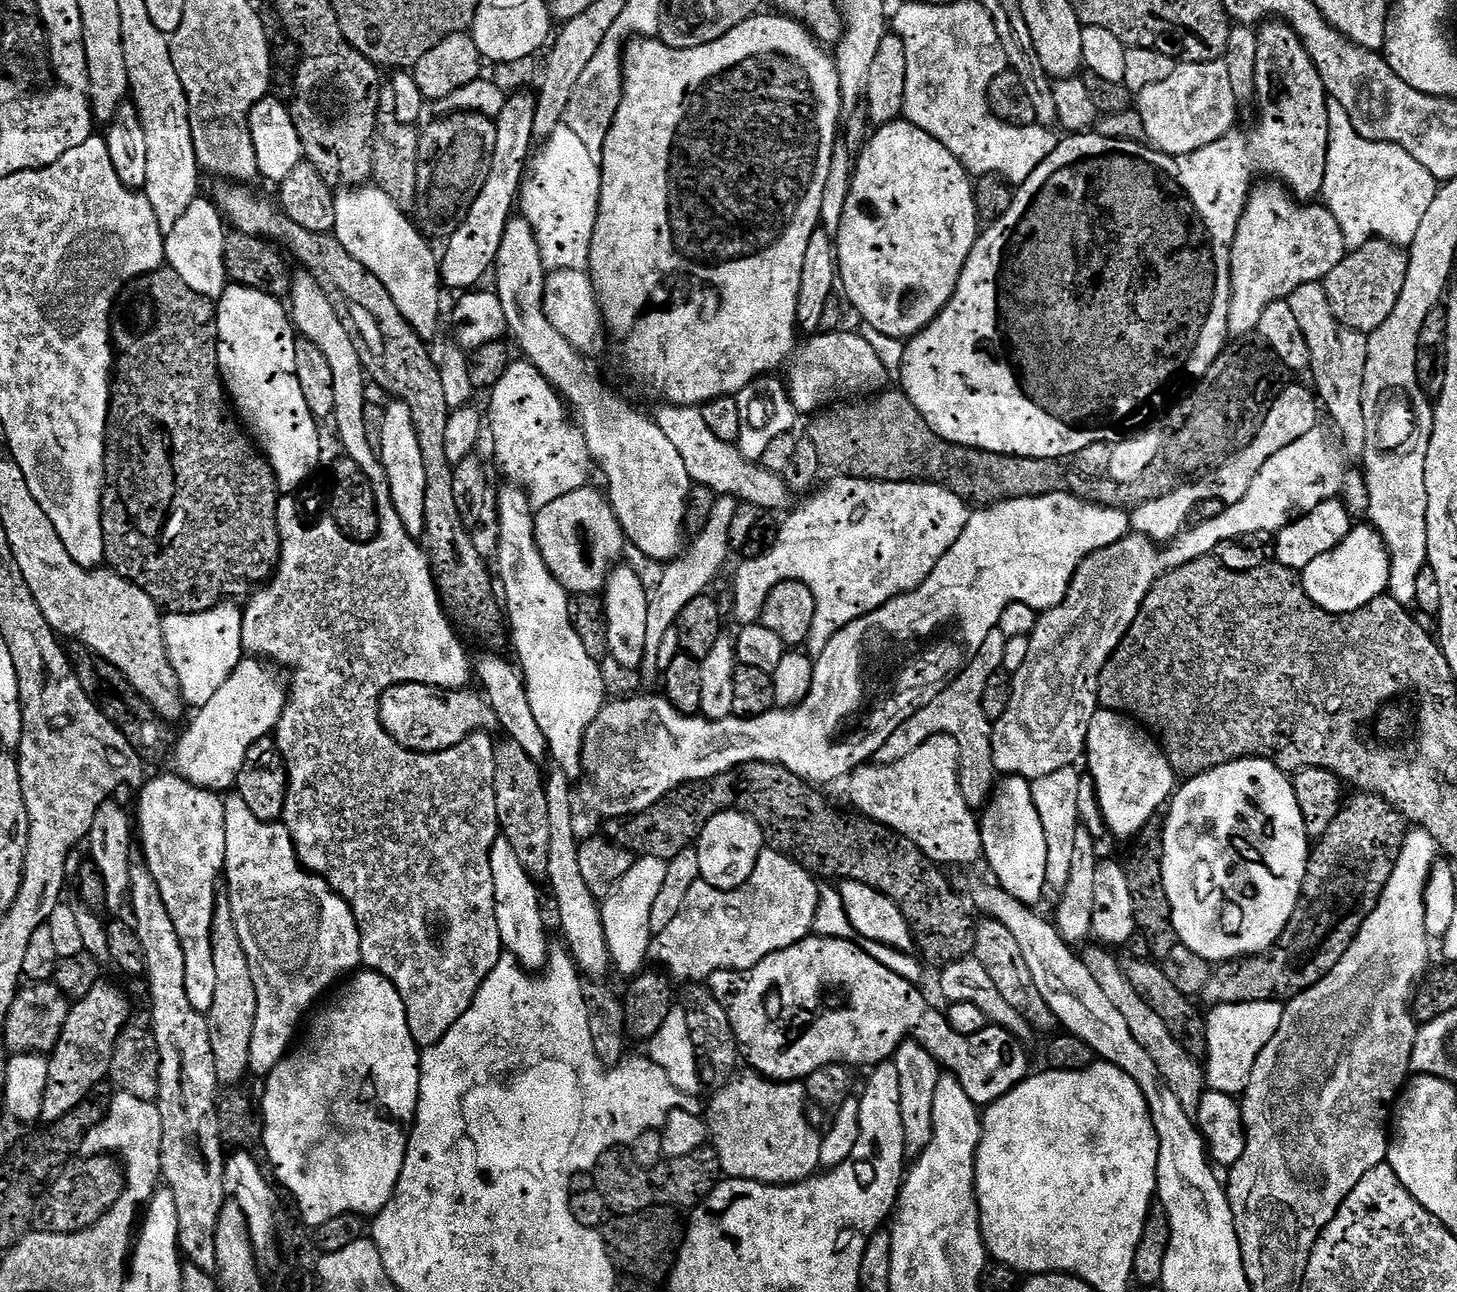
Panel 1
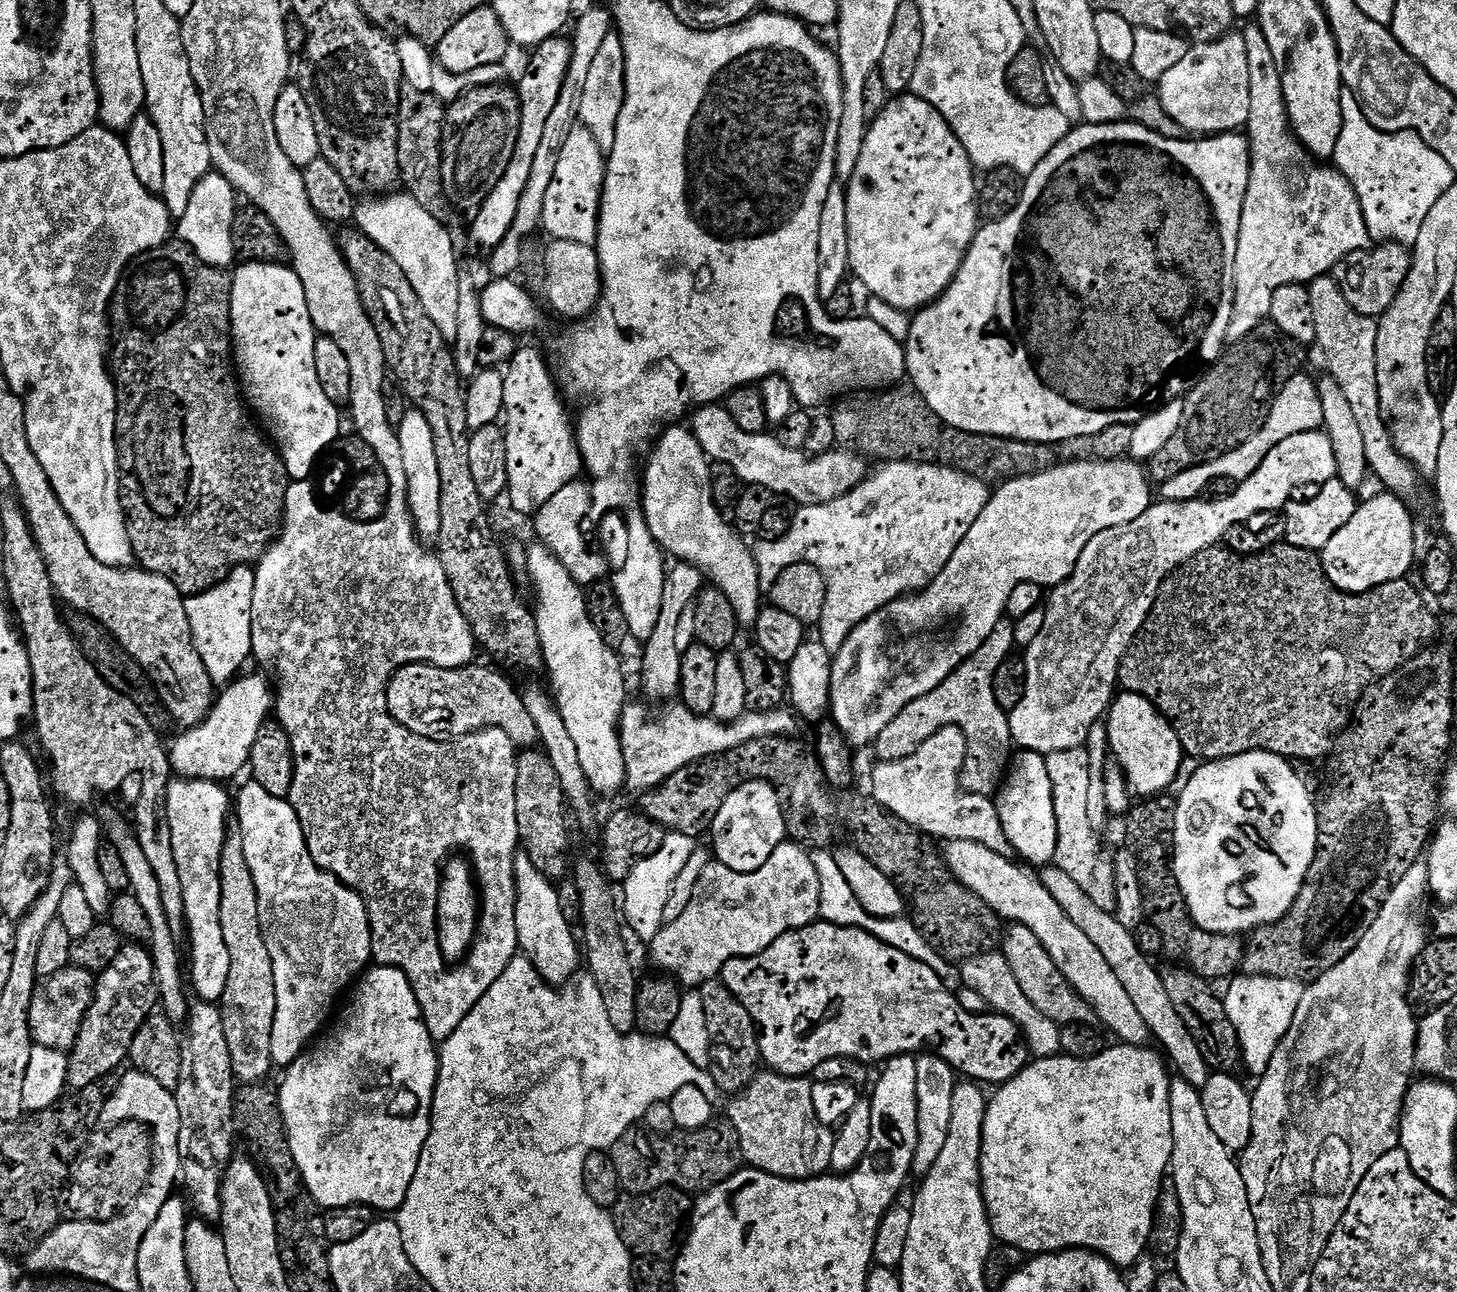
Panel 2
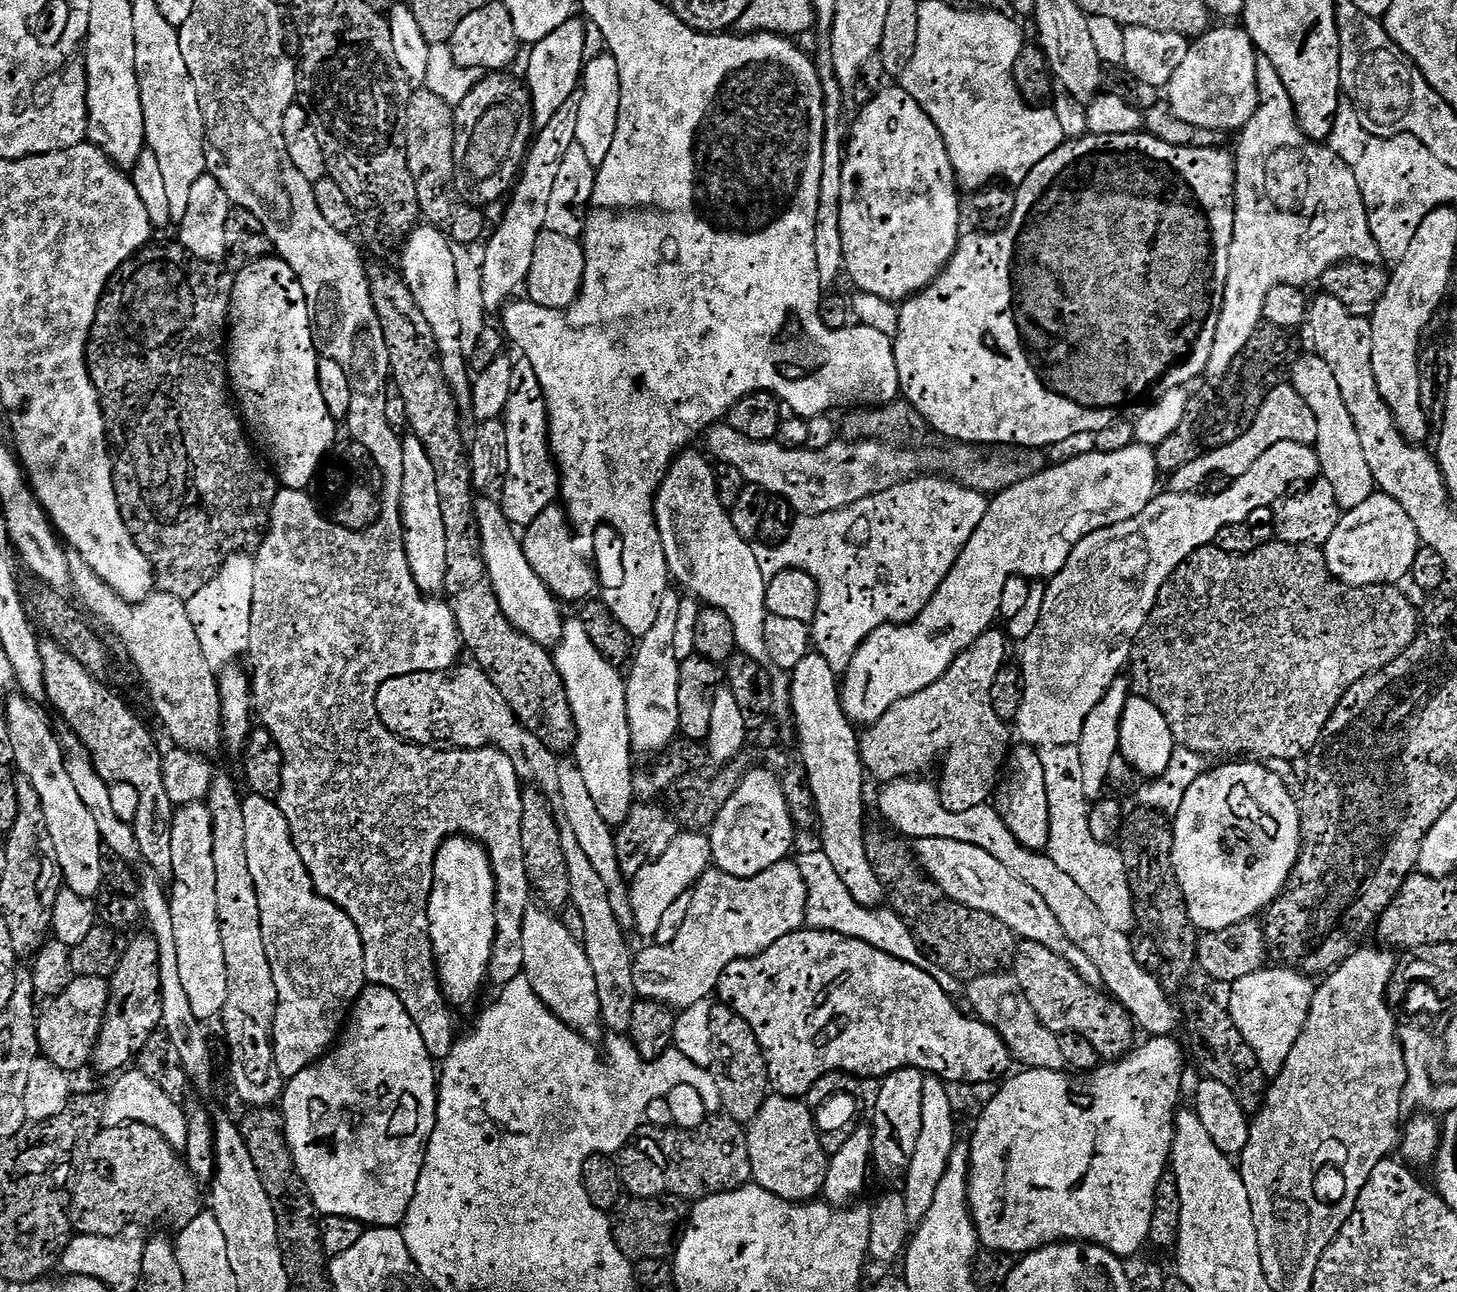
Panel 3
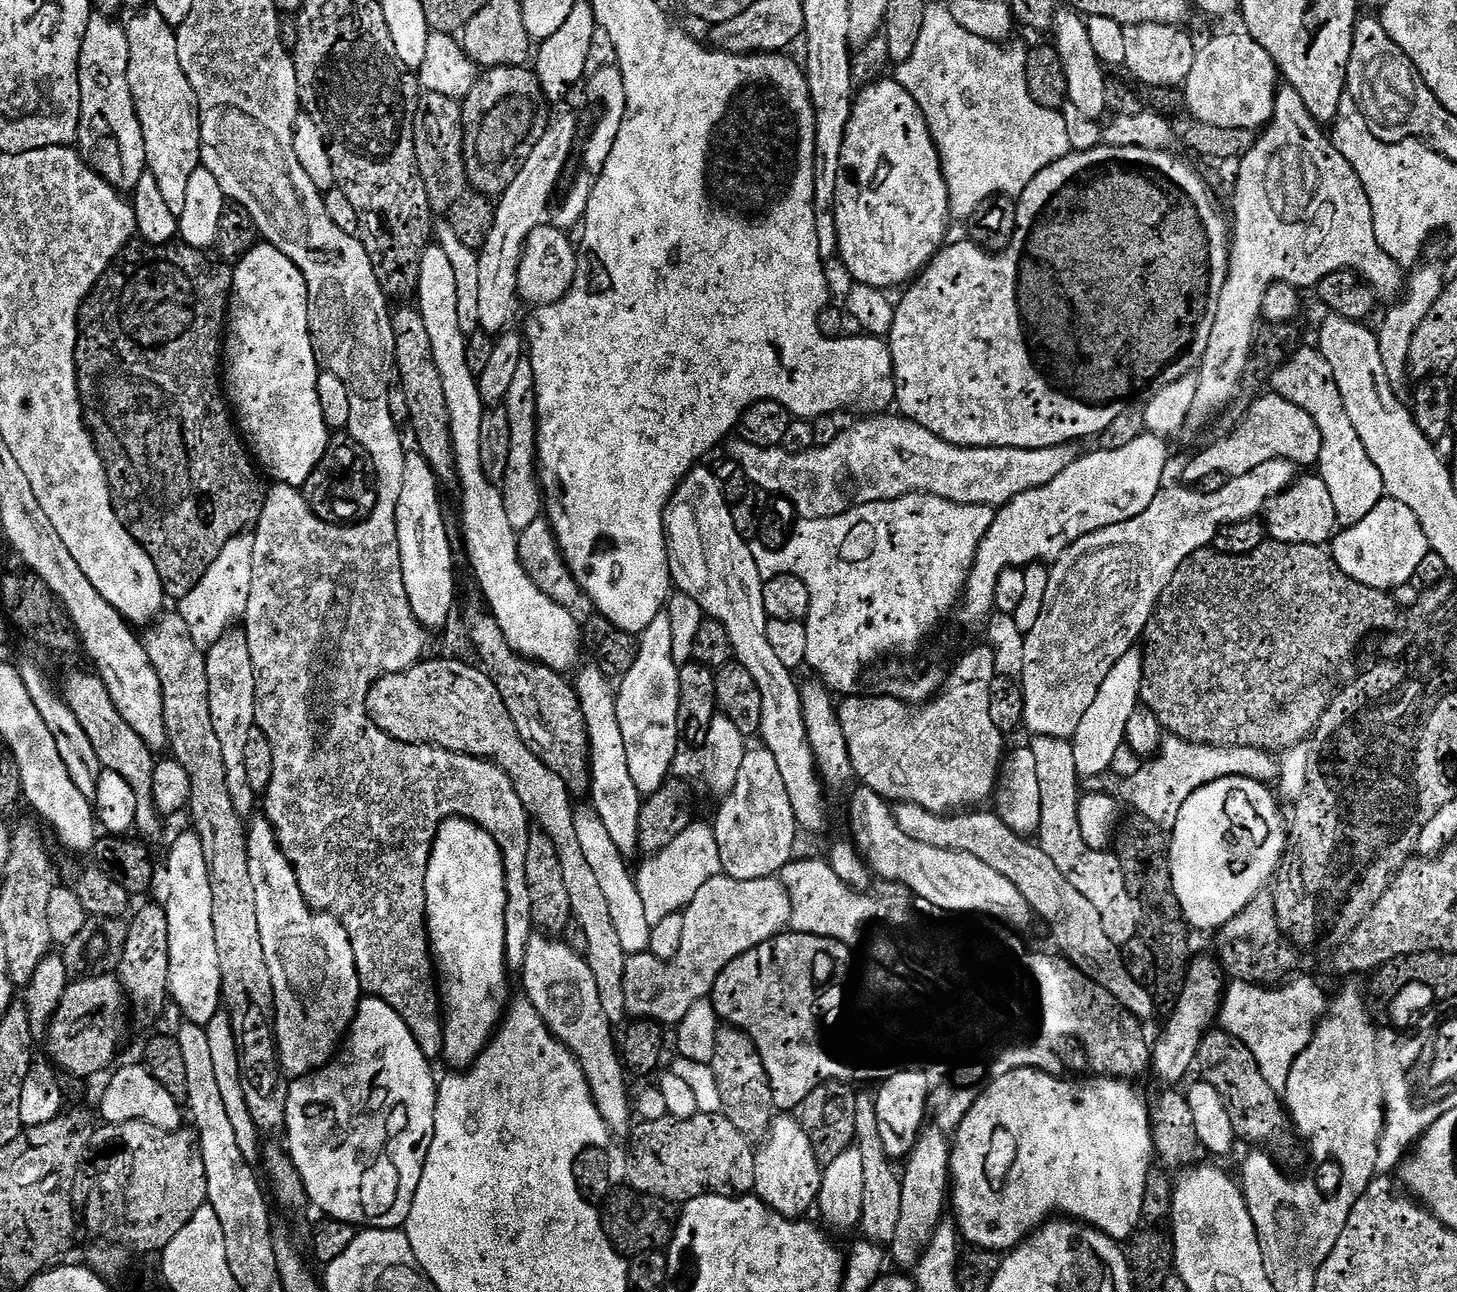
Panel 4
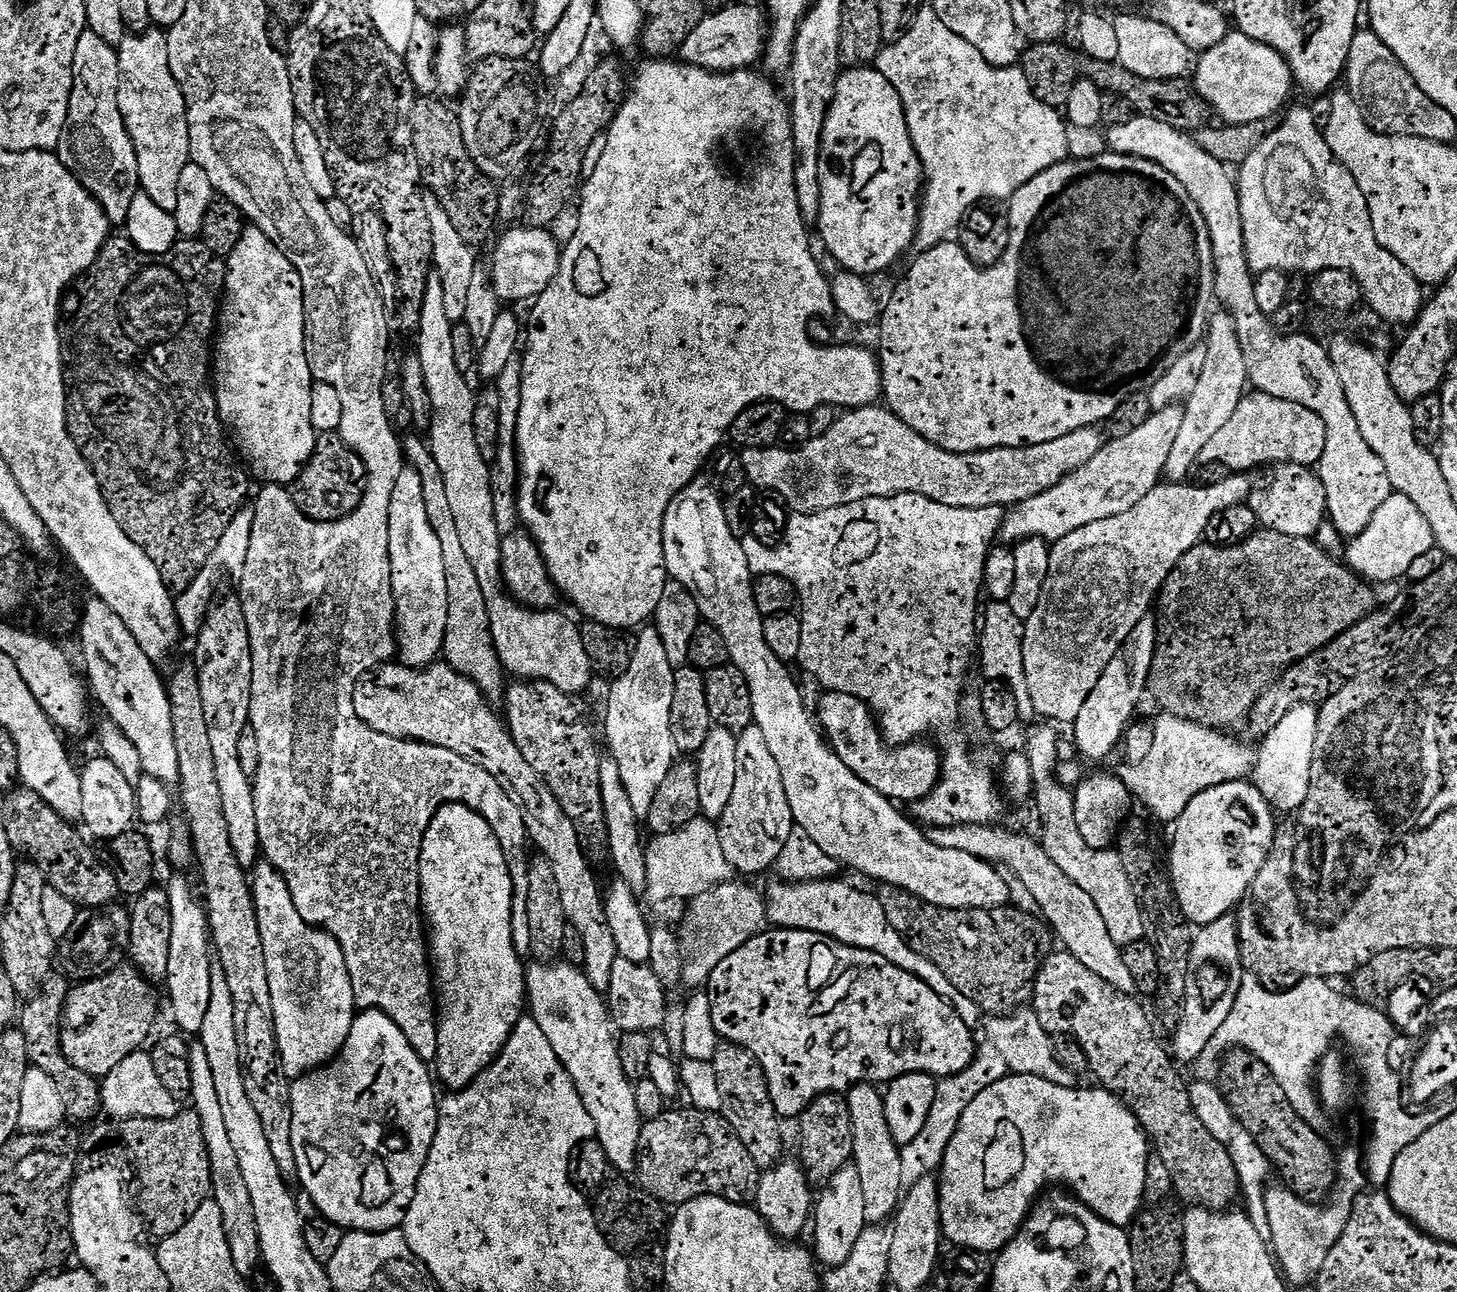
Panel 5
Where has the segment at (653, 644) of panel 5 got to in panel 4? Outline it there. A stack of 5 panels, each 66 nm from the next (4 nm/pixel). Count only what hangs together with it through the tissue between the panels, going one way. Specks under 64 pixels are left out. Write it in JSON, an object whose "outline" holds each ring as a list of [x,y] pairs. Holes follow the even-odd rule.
{"outline":[[[662,611],[639,635],[634,666],[621,677],[616,688],[616,709],[622,731],[623,745],[626,747],[626,760],[630,778],[643,797],[649,797],[668,779],[676,750],[680,746],[677,734],[678,698],[680,697],[680,669],[673,660],[672,626],[668,612]]]}

